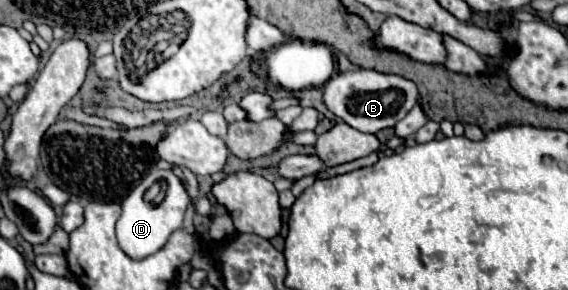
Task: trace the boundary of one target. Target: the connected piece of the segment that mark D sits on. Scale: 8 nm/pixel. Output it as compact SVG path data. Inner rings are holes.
M155 169L123 201L123 213L121 213L121 219L117 221L117 239L119 239L121 249L133 259L143 259L147 255L153 255L167 243L169 235L183 225L187 205L189 205L189 195L187 195L185 183L173 171L157 171ZM157 181L165 181L167 191L165 191L165 199L159 205L153 205L153 203L145 201L143 195Z

